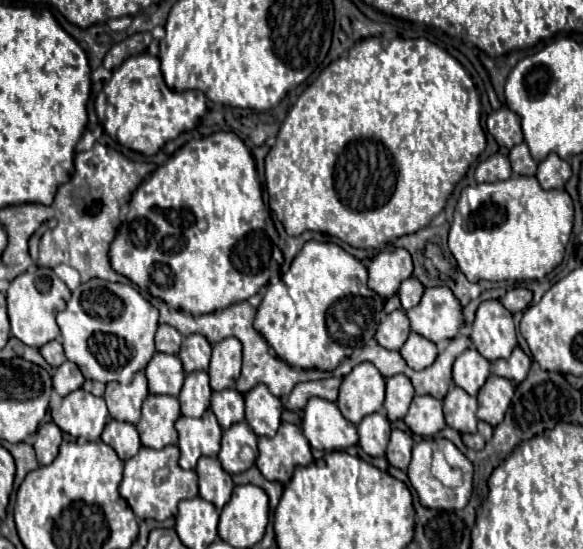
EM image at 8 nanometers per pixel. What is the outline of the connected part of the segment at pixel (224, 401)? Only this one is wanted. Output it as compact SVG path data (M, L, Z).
M227 388L221 392L213 392L211 396L211 410L217 416L223 430L229 426L245 420L245 402L243 394L235 388Z

